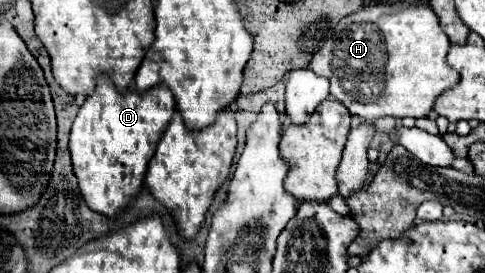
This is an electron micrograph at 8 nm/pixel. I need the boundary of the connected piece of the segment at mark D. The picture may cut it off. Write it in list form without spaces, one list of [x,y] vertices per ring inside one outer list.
[[[107,74],[97,76],[97,86],[81,104],[69,138],[73,170],[89,208],[105,216],[115,216],[133,200],[141,188],[155,142],[169,124],[173,110],[175,98],[165,84],[157,84],[145,92],[119,92]]]

